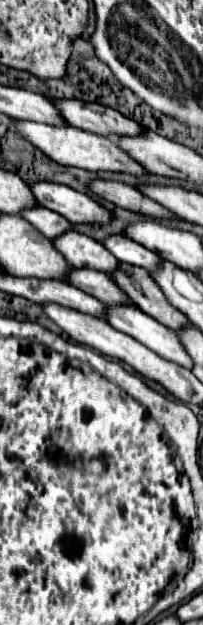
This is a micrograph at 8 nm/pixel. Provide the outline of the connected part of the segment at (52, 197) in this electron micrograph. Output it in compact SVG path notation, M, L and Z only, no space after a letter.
M38 181L30 185L38 205L60 213L70 223L106 223L110 213L100 207L92 197L70 189L68 185Z

